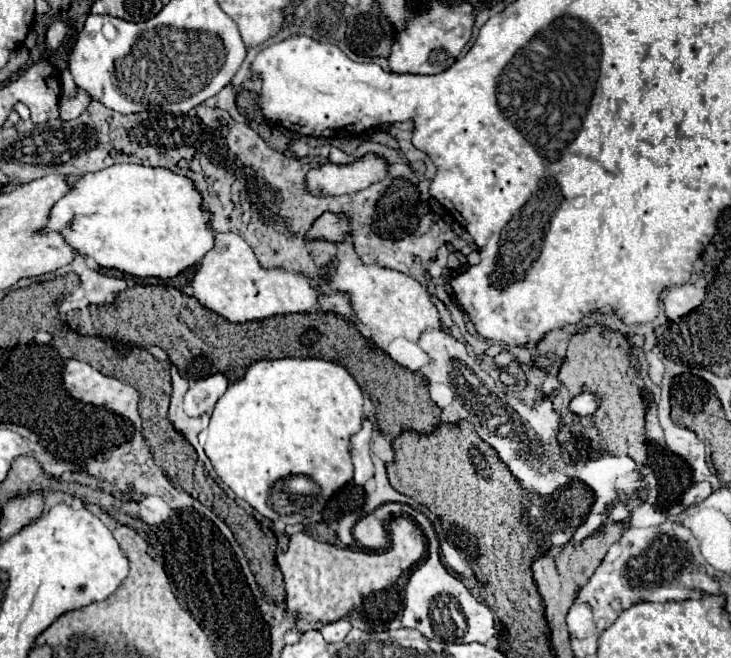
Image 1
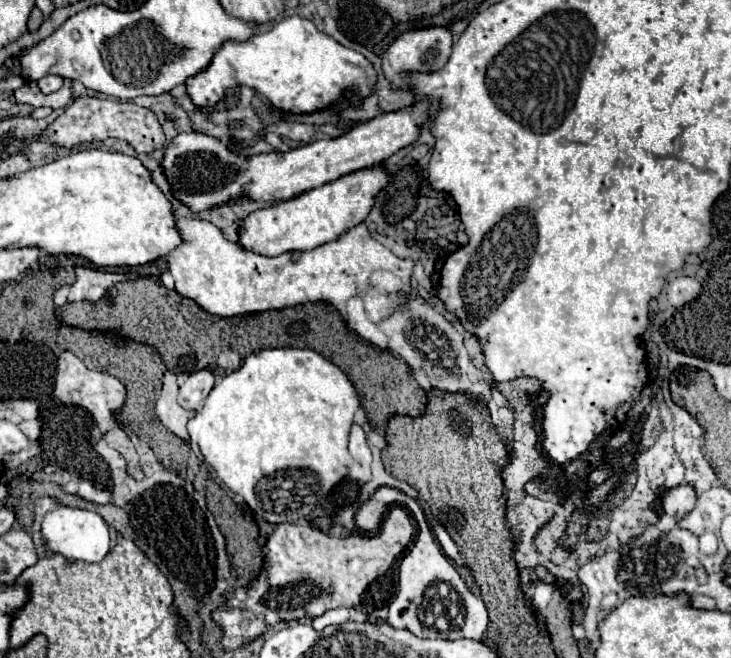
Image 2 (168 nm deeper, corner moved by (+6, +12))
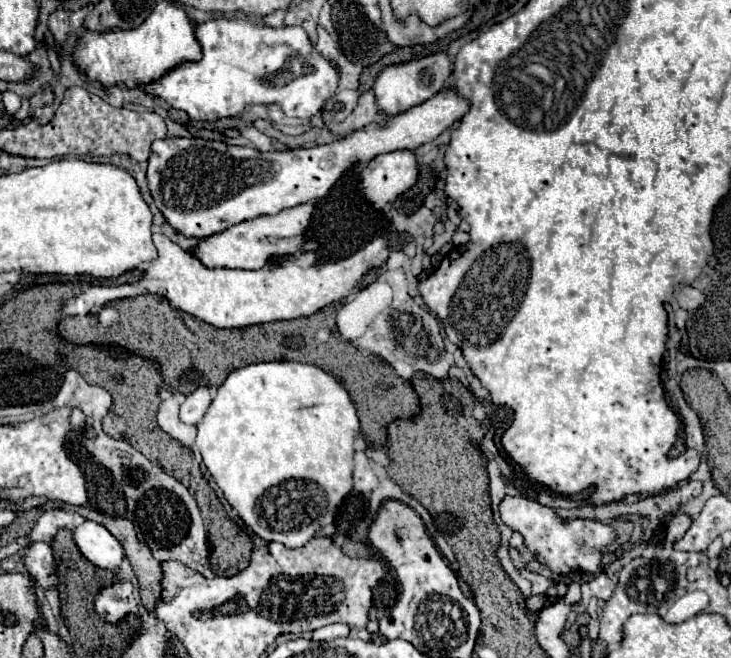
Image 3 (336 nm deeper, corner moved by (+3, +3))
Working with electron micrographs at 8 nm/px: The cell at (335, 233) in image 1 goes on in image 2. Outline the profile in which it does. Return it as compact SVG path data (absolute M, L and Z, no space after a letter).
M384 164L350 172L320 188L308 190L296 198L282 200L276 206L260 208L244 218L238 230L238 244L260 256L280 256L294 250L312 250L320 244L336 240L344 230L364 222L374 206L380 190L388 186L388 170Z

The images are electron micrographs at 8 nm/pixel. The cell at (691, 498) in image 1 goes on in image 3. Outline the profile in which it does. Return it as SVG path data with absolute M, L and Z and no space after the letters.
M675 513L667 525L667 539L671 543L679 541L679 537L683 537L689 527L691 527L691 517L687 513Z

